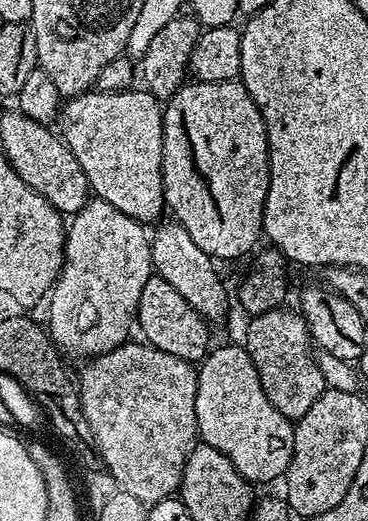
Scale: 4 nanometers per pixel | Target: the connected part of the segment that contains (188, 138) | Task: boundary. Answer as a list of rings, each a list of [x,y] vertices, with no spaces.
[[[188,81],[182,88],[166,99],[163,106],[163,200],[168,211],[173,213],[174,221],[181,223],[185,232],[193,239],[193,244],[201,248],[212,260],[219,258],[243,258],[247,253],[260,245],[263,234],[263,213],[265,212],[265,200],[269,192],[269,180],[271,179],[271,165],[269,164],[269,144],[267,143],[267,129],[265,120],[249,92],[244,88],[242,81],[234,82],[200,82]]]

